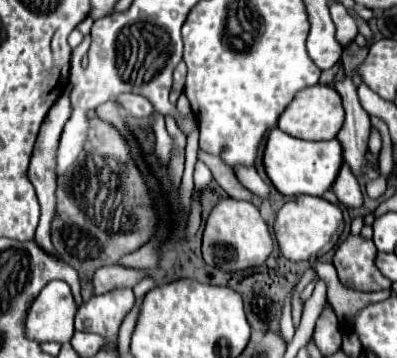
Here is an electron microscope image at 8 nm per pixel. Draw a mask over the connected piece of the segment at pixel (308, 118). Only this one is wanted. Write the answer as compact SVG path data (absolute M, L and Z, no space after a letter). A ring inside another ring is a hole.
M315 84L311 88L299 90L299 94L295 94L291 104L279 116L277 128L287 132L289 136L295 136L301 140L331 140L337 136L337 132L343 124L343 116L345 116L345 112L343 112L341 96L337 94L337 90L333 90L333 86Z

